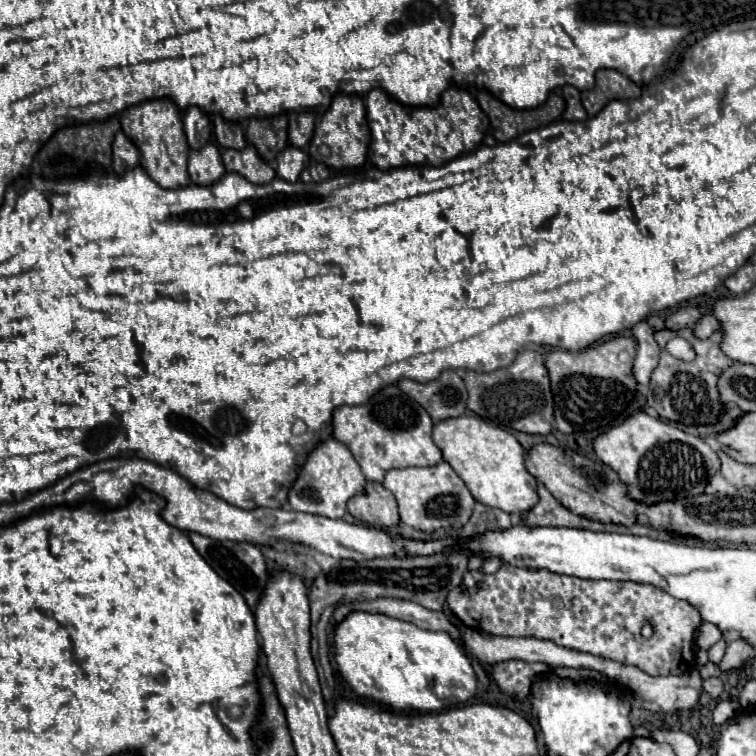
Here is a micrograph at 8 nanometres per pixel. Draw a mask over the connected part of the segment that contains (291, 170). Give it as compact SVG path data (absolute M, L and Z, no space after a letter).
M288 146L276 158L276 176L294 184L294 182L298 182L302 170L308 166L308 162L310 162L310 158L306 152Z

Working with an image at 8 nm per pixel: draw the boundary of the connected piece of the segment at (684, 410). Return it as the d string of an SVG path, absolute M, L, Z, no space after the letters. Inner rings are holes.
M684 328L678 332L656 330L654 340L660 346L660 362L654 368L652 378L650 378L650 390L646 394L648 406L652 406L662 418L672 420L672 422L714 424L722 410L722 406L718 402L718 392L716 392L716 376L720 374L720 370L734 364L726 354L722 354L720 338L722 338L722 334L714 332L708 340L696 340L696 336L692 336L692 328ZM674 336L680 336L692 344L692 348L696 352L696 358L692 362L684 362L684 360L678 360L668 354L666 342Z

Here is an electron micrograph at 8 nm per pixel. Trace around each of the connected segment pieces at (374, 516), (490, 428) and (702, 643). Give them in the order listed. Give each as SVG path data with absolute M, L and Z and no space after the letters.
M366 480L364 492L348 500L348 512L366 524L380 524L380 528L394 526L398 518L398 504L392 492L382 484Z
M480 416L446 418L434 424L434 444L442 450L444 460L464 480L478 502L508 514L526 512L538 502L536 478L524 466L524 448L504 428Z
M704 622L700 626L700 638L698 638L698 646L702 650L710 650L718 640L722 640L722 630L710 622Z

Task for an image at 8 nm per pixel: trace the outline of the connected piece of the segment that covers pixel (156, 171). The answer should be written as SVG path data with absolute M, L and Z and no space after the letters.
M150 100L144 104L136 104L120 114L122 132L136 144L140 150L140 166L146 174L162 188L184 188L190 184L188 180L188 156L190 148L186 144L182 114L172 104L172 100Z

